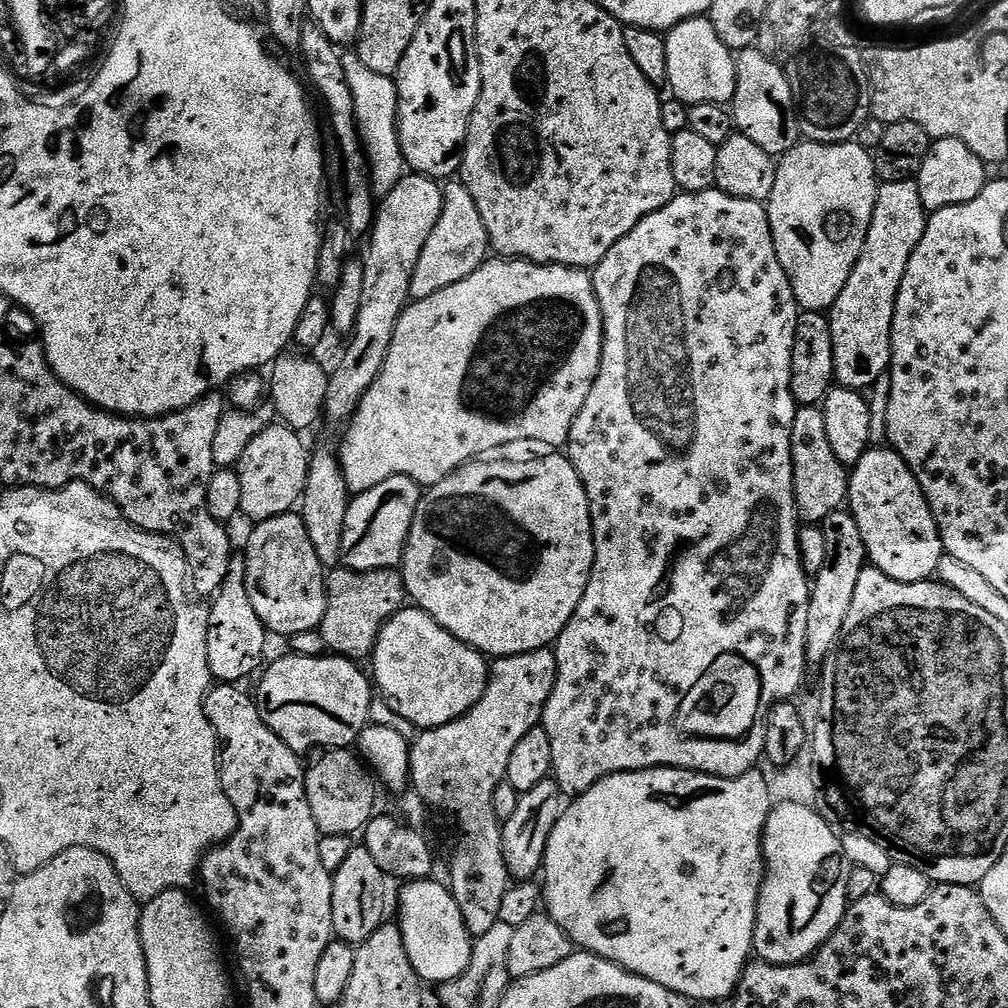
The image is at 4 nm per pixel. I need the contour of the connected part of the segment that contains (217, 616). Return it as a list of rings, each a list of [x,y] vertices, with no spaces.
[[[233,555],[229,562],[229,572],[211,603],[212,608],[210,607],[208,612],[207,664],[210,666],[212,677],[219,683],[244,682],[240,680],[261,669],[264,647],[268,644],[270,633],[258,618],[254,602],[250,602],[243,555]]]

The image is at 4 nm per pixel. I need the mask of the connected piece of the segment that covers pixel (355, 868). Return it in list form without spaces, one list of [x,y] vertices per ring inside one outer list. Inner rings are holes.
[[[363,846],[353,847],[350,858],[342,862],[332,877],[332,930],[344,943],[353,946],[365,944],[385,923],[384,881],[386,875],[374,862],[373,855]]]

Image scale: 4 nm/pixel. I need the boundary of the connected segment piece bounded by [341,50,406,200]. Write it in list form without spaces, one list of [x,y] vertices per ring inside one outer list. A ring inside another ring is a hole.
[[[345,51],[341,57],[342,68],[354,100],[355,122],[369,165],[372,192],[375,199],[381,200],[386,194],[390,194],[406,174],[404,155],[401,152],[401,142],[397,134],[396,82],[391,76],[377,74],[374,70],[367,69],[355,51]]]

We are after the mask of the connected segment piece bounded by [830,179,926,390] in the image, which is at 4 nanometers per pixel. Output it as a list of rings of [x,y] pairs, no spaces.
[[[915,179],[879,185],[874,214],[870,222],[870,230],[866,234],[866,242],[862,246],[862,254],[842,290],[842,294],[838,294],[838,298],[832,303],[830,309],[834,380],[839,387],[868,390],[878,382],[880,376],[889,371],[892,363],[892,323],[894,322],[898,290],[902,286],[906,266],[910,262],[918,242],[922,242],[925,223],[926,209]]]

